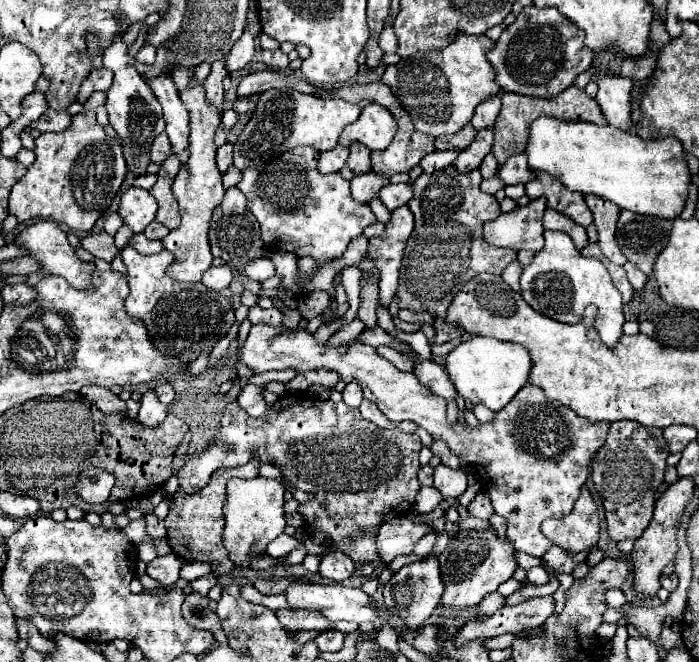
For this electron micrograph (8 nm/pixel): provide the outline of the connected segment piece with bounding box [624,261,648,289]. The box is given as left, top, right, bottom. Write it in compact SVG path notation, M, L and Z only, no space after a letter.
M628 261L628 263L624 263L624 269L626 269L626 273L628 273L628 281L632 283L632 287L634 287L634 289L642 289L648 277L646 277L642 271L638 271L638 269L636 269L636 265L634 265L634 263L630 263L630 261Z

